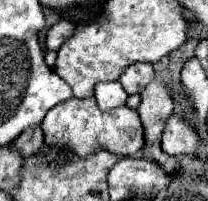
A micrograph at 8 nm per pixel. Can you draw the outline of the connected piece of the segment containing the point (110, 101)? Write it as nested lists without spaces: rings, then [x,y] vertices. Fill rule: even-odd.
[[[99,82],[95,84],[95,98],[101,110],[113,110],[125,106],[127,92],[119,82]]]

